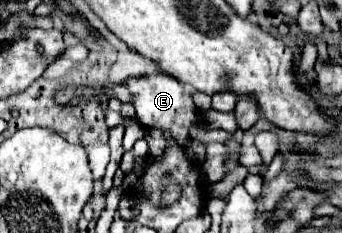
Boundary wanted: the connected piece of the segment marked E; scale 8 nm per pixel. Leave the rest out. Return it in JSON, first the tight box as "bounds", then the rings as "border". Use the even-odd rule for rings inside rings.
{"bounds":[123,73,199,145],"border":[[[151,73],[151,75],[143,75],[143,77],[125,79],[123,85],[129,89],[131,101],[133,101],[135,109],[139,111],[139,121],[145,127],[171,131],[171,137],[175,141],[179,141],[181,145],[189,143],[189,129],[199,121],[199,117],[197,117],[197,109],[195,109],[191,95],[187,95],[183,91],[183,85],[177,79],[173,79],[171,75],[165,75],[165,73]]]}

